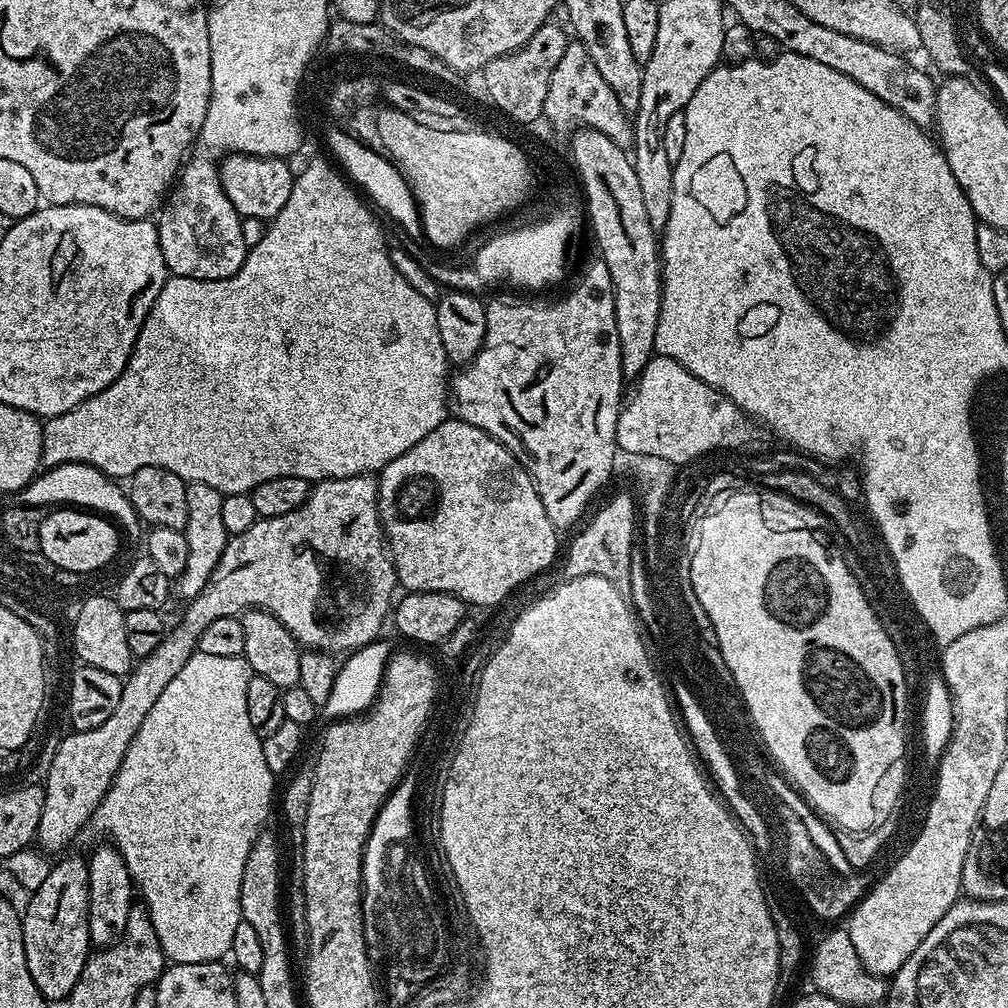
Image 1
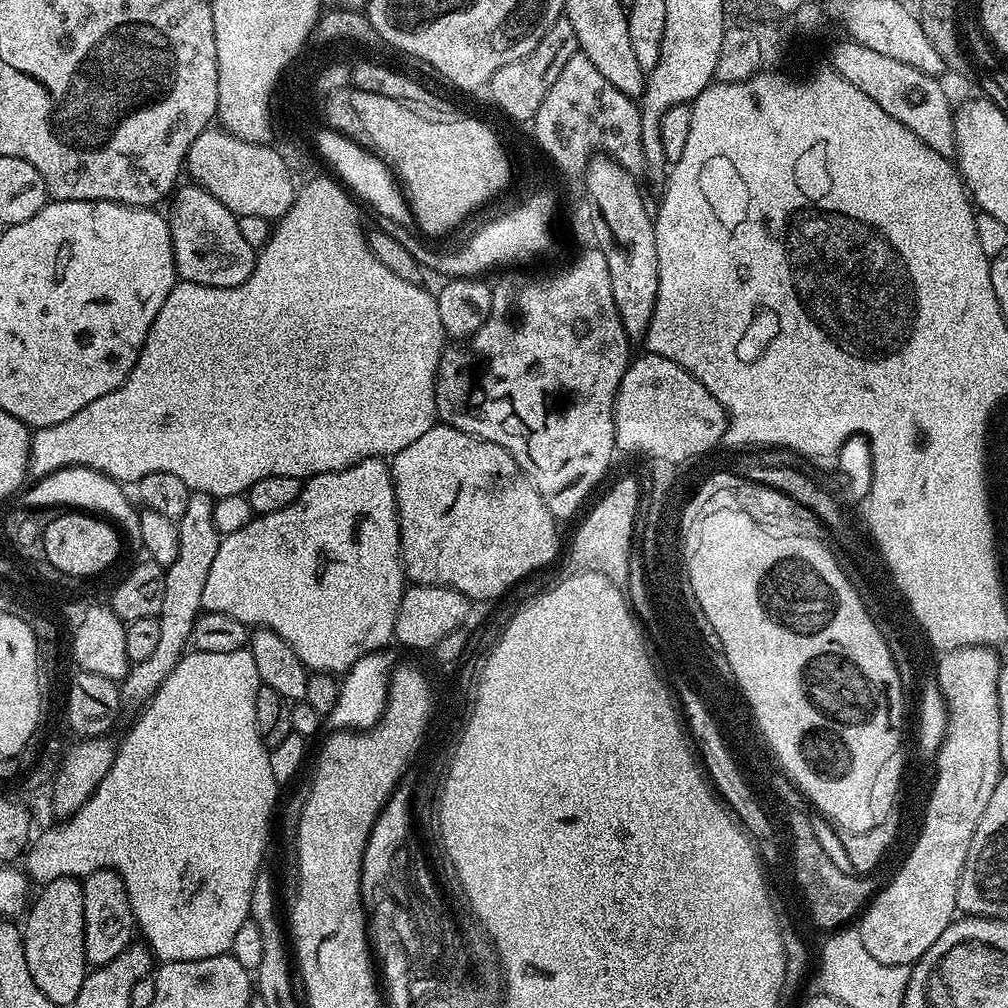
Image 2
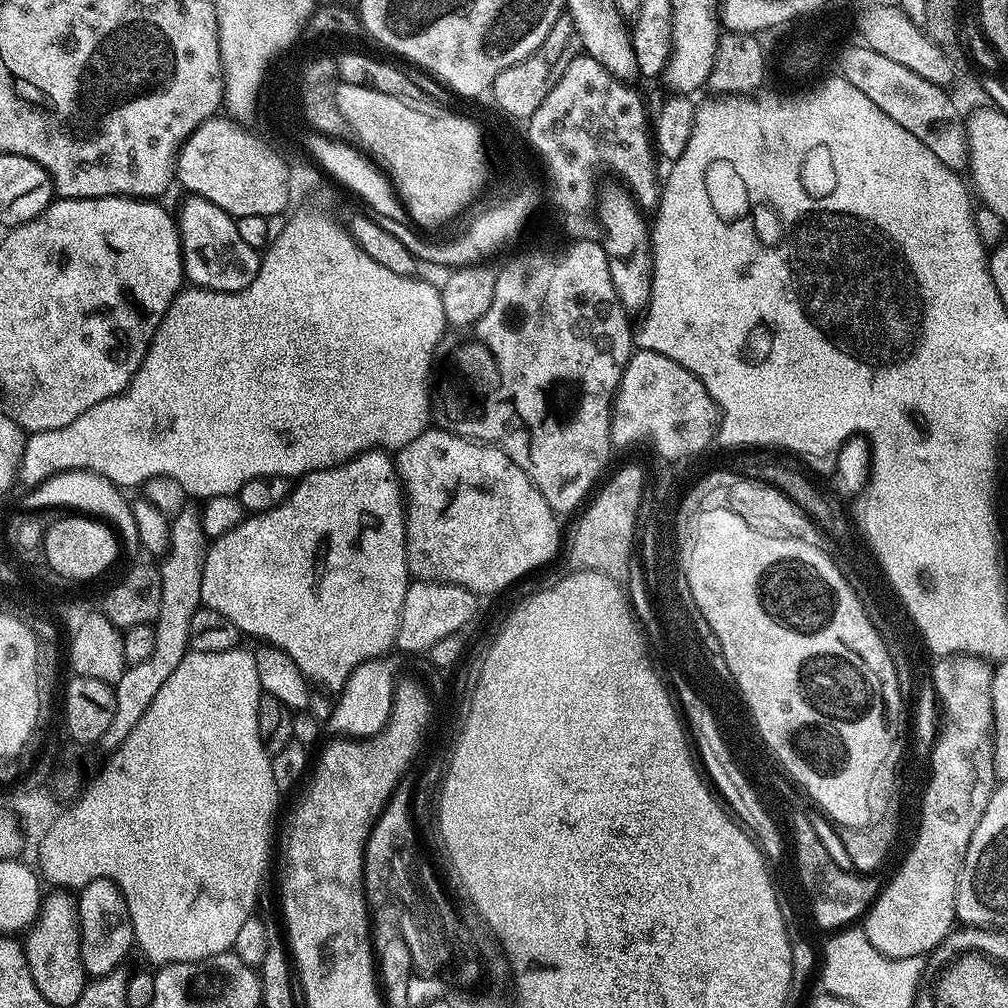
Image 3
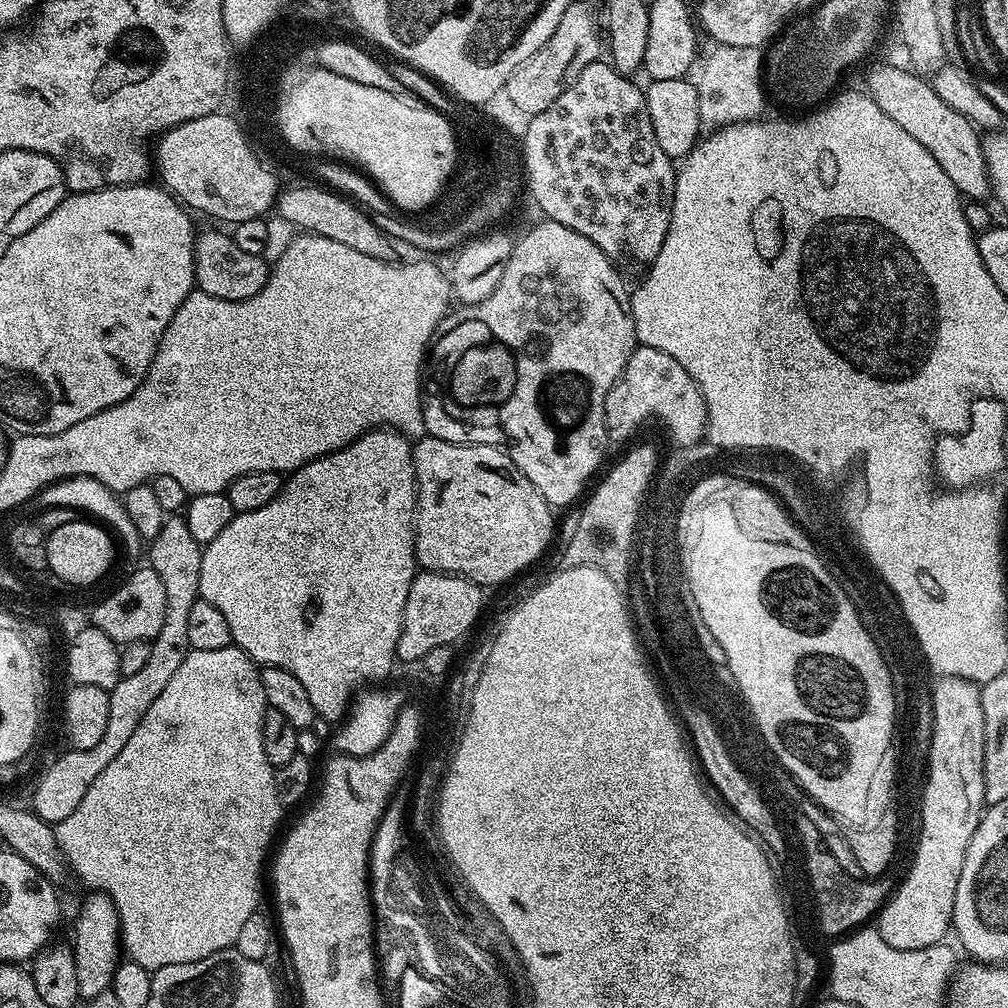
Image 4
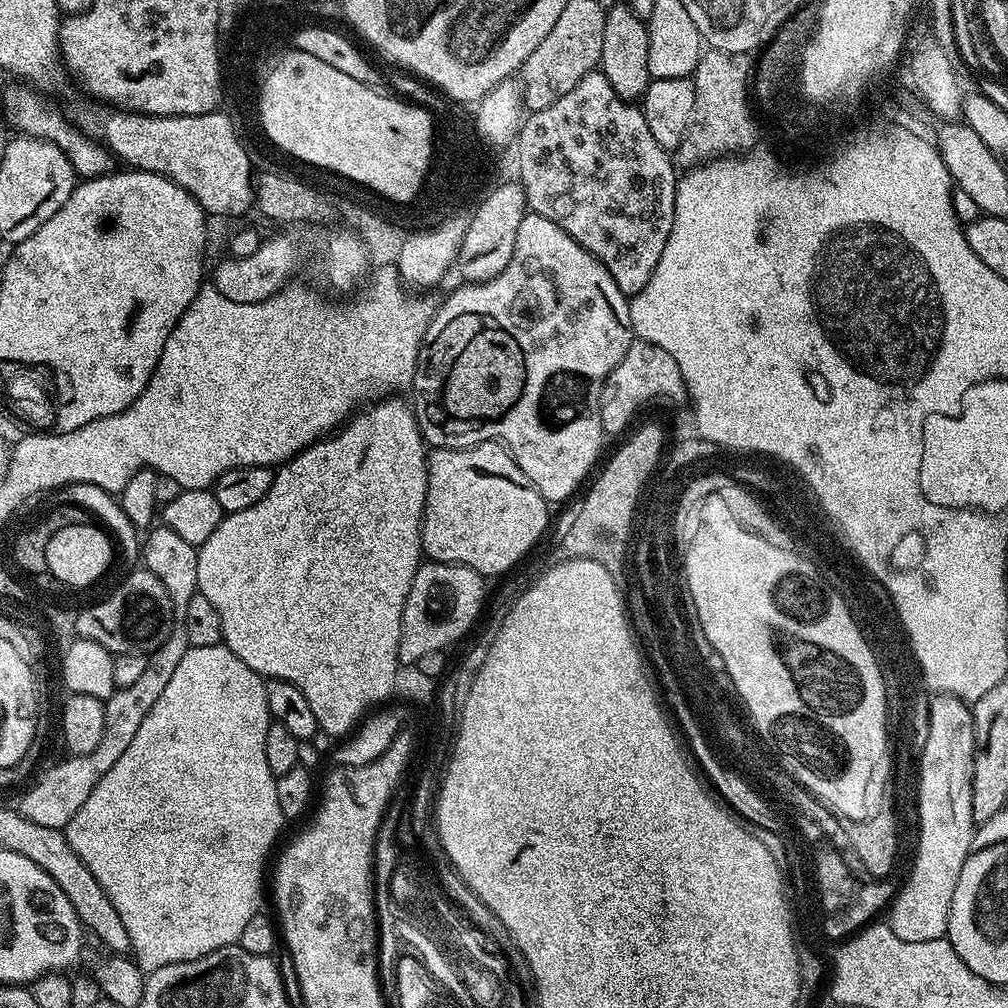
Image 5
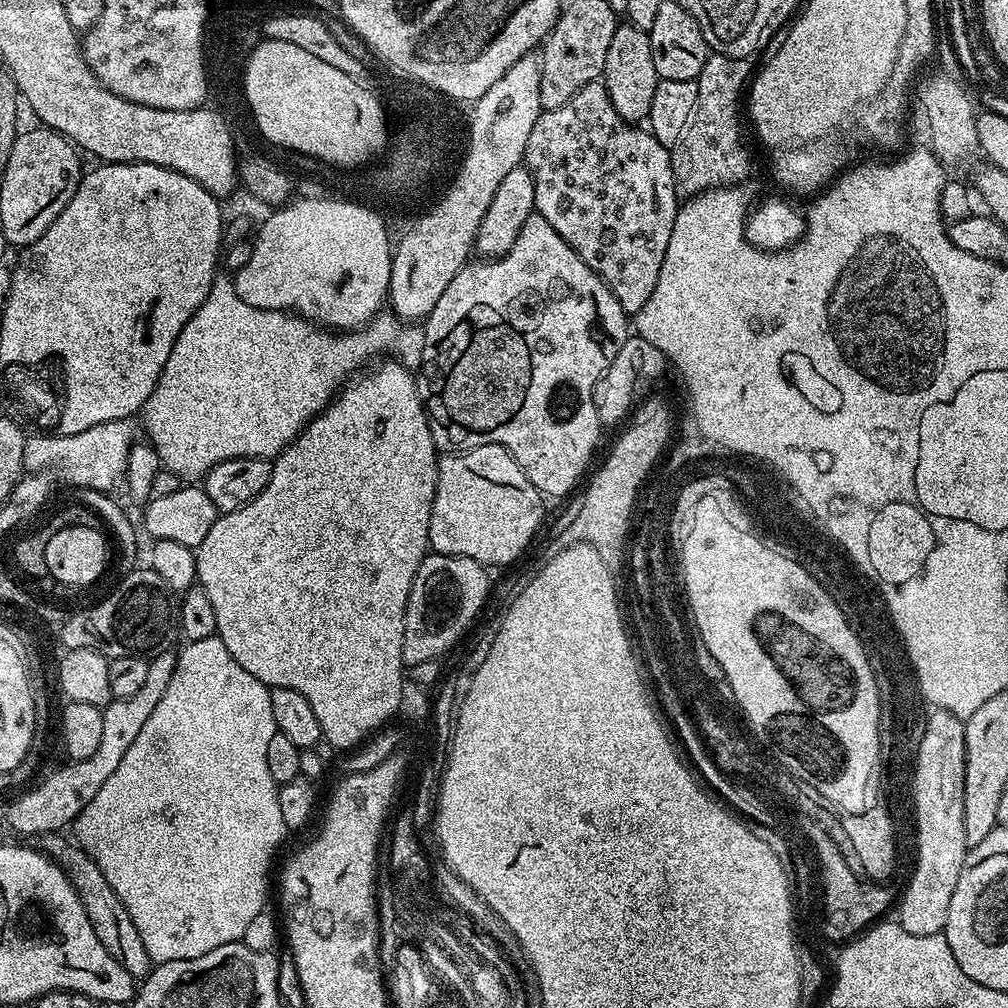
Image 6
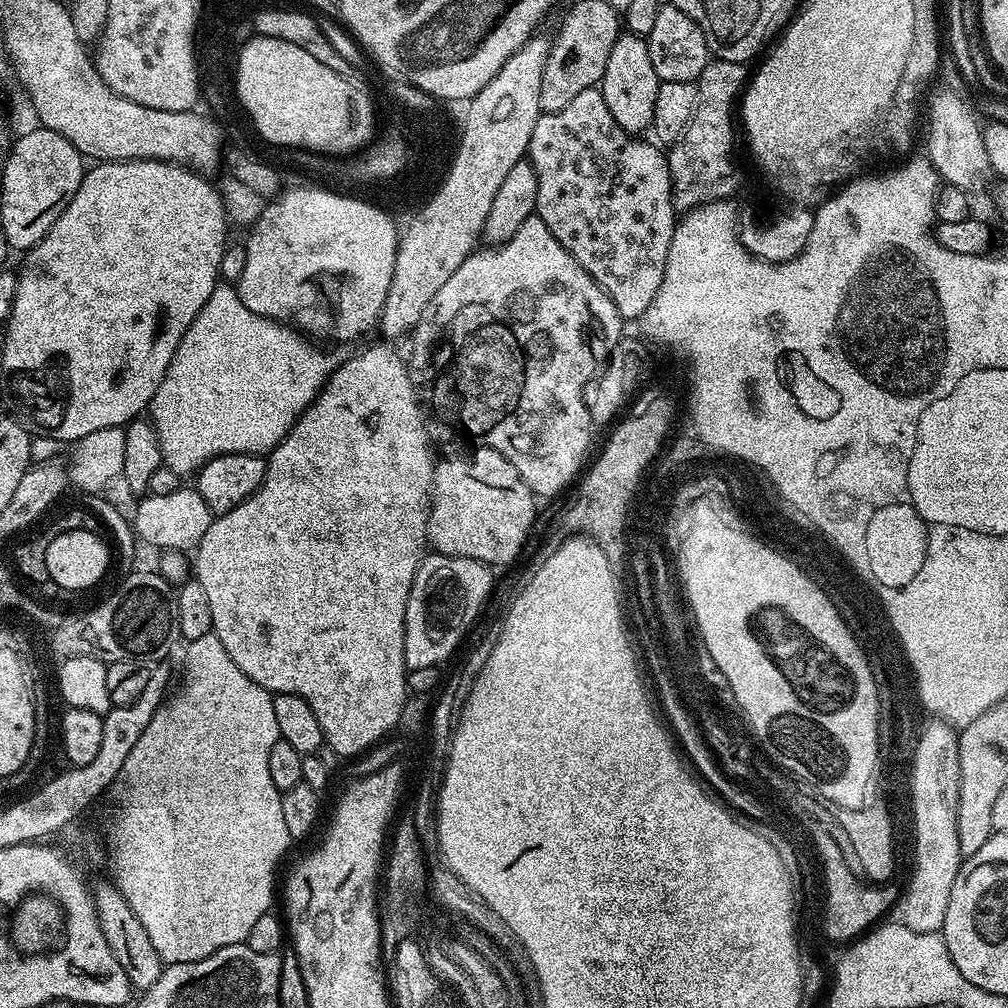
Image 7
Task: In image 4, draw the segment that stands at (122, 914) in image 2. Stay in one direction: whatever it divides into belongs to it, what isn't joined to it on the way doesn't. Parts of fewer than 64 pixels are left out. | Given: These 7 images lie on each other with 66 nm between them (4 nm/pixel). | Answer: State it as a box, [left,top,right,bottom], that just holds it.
[70,890,122,1000]

